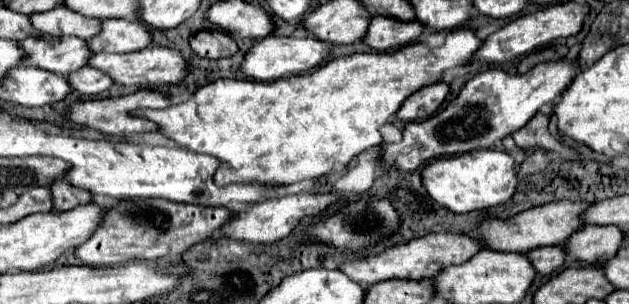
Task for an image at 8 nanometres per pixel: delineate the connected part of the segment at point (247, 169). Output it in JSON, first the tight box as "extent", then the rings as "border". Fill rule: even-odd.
{"extent":[135,29,479,187],"border":[[[457,29],[447,33],[445,43],[427,47],[425,43],[411,43],[393,53],[355,53],[327,61],[315,71],[261,83],[253,79],[215,79],[203,85],[191,99],[181,105],[151,111],[139,109],[135,115],[151,119],[165,137],[181,147],[197,153],[213,155],[221,161],[213,181],[223,185],[231,183],[263,183],[285,187],[303,179],[321,179],[329,175],[335,165],[349,165],[361,151],[381,145],[381,125],[391,121],[401,103],[417,89],[439,81],[445,69],[469,63],[469,57],[479,49],[479,39],[473,29]]]}

